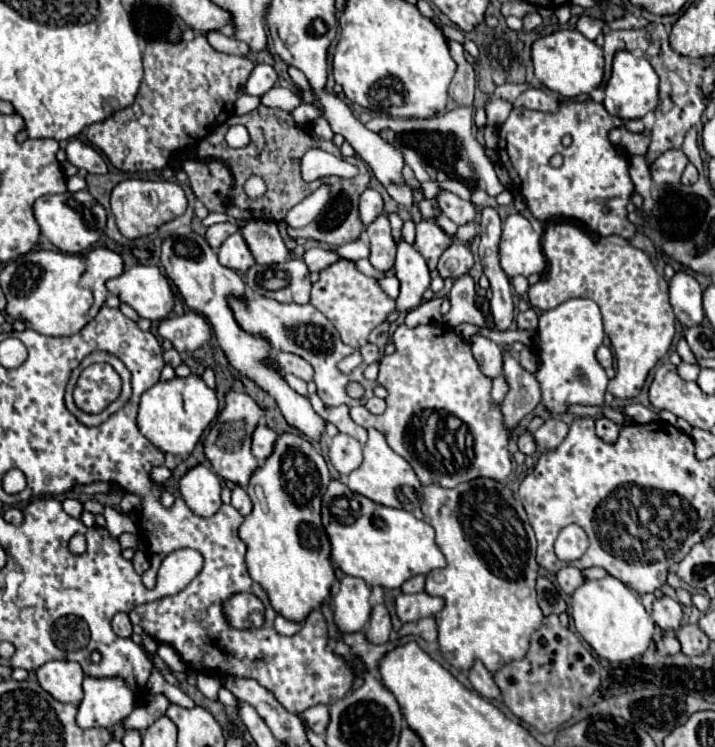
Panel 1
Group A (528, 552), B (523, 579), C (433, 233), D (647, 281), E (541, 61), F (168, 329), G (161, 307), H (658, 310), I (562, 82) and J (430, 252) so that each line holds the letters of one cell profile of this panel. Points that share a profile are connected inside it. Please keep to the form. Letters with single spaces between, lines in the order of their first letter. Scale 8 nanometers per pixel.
A B
C J
D H
E I
F
G

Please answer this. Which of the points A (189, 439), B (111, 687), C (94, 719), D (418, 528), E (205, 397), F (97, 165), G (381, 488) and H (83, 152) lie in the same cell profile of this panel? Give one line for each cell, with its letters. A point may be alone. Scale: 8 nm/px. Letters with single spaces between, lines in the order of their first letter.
A E
B C
D
F H
G

